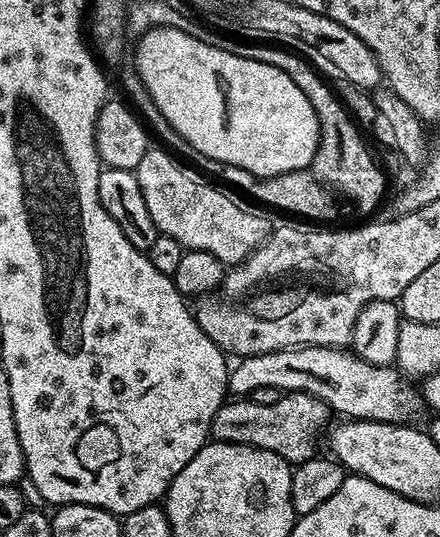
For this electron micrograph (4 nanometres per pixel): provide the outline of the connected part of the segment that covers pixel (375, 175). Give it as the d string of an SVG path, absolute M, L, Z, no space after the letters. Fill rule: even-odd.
M260 42L256 48L240 46L238 56L277 66L298 82L298 88L302 90L306 98L309 98L320 122L319 146L312 163L314 177L325 187L334 190L336 188L344 193L356 204L360 213L372 213L379 206L386 190L385 171L377 161L374 162L359 125L349 115L339 95L326 84L328 82L318 72L316 74L315 67L305 59L300 58L300 61L294 65L292 55L280 48L268 46L266 42Z

